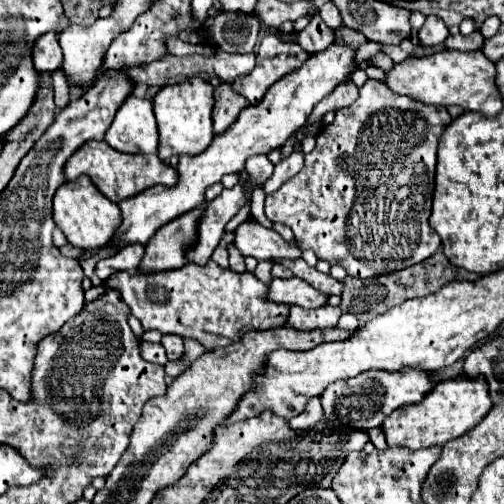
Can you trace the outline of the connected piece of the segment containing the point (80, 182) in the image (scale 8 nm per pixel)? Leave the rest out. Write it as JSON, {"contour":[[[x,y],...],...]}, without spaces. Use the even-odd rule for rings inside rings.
{"contour":[[[78,177],[76,181],[66,181],[58,187],[54,195],[54,223],[66,235],[70,245],[84,251],[94,251],[106,247],[112,241],[122,219],[116,203],[100,197],[96,185],[92,185],[88,177]]]}

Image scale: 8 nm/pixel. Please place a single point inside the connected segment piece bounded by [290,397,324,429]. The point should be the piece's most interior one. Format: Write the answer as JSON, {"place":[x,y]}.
{"place":[313,413]}

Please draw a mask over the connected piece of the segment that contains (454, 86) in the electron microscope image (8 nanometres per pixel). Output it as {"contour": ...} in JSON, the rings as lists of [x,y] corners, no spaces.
{"contour":[[[446,49],[430,57],[414,59],[396,65],[388,73],[386,85],[406,97],[424,101],[428,105],[460,105],[466,111],[480,111],[484,115],[496,115],[502,109],[502,95],[496,87],[496,65],[484,57],[482,51],[456,51]]]}

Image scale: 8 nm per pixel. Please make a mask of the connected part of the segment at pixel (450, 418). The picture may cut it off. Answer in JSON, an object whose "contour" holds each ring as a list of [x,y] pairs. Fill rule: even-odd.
{"contour":[[[484,377],[478,379],[448,379],[436,385],[420,405],[408,405],[408,409],[400,409],[400,413],[392,413],[388,421],[380,427],[386,435],[388,447],[408,447],[410,451],[418,451],[422,447],[446,445],[450,439],[466,435],[474,429],[492,409],[492,401],[488,395],[488,383]]]}

